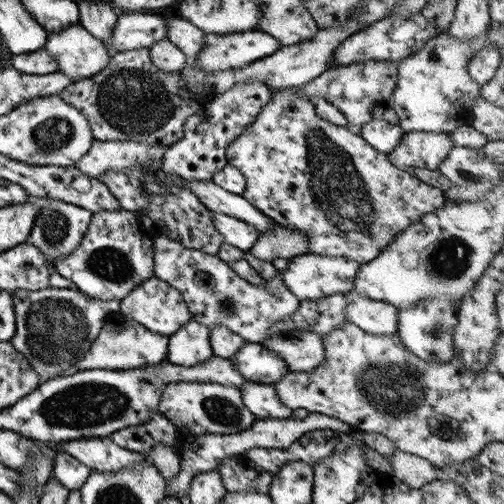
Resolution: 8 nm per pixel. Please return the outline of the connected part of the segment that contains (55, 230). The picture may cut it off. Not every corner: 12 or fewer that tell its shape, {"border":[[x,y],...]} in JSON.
{"border":[[44,199],[28,237],[50,266],[79,246],[92,212]]}

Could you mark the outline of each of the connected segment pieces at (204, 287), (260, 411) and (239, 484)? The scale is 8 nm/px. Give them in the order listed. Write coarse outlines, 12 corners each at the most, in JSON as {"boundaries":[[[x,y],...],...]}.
{"boundaries":[[[154,233],[154,276],[190,319],[259,345],[298,307],[279,275],[253,286],[216,255]],[[243,383],[240,399],[257,419],[292,417],[273,384]],[[243,456],[216,470],[227,493],[268,492],[271,474]]]}

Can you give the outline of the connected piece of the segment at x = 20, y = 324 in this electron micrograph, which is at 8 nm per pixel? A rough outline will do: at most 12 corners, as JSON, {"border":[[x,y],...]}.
{"border":[[10,293],[9,339],[41,382],[73,366],[119,301]]}

